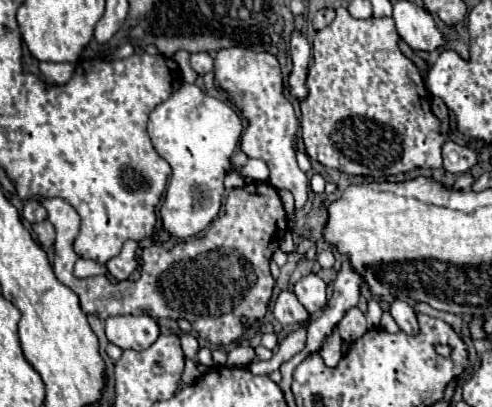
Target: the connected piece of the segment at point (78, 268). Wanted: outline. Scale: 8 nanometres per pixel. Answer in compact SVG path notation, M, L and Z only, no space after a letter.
M80 258L74 266L74 275L78 278L88 278L95 275L105 274L107 268L96 261Z

